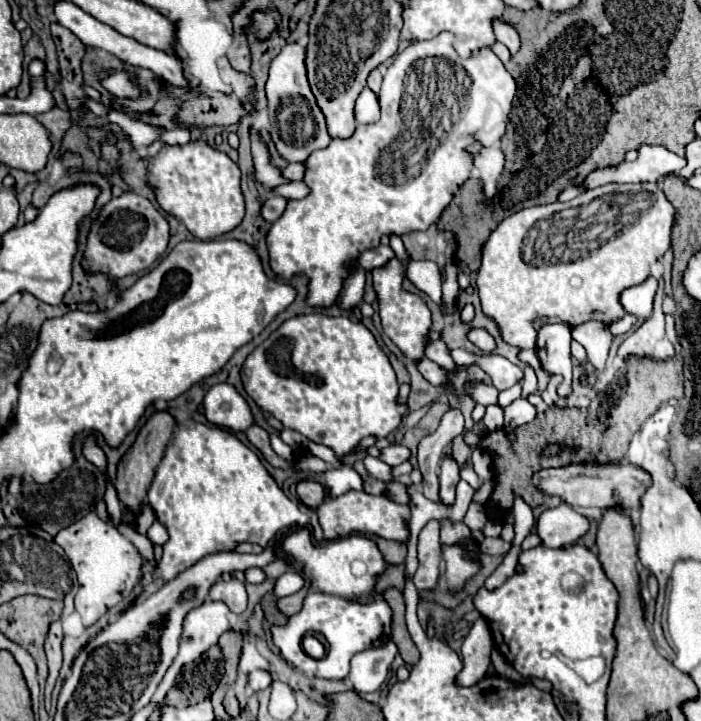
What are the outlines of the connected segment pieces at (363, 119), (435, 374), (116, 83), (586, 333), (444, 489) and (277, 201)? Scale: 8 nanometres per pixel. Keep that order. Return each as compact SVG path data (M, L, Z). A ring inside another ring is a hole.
M364 87L364 91L356 99L354 117L356 117L358 123L376 123L376 119L380 119L378 99L376 99L376 95L368 87Z
M422 359L420 363L416 363L416 369L418 369L418 373L424 375L424 379L430 381L432 385L440 385L440 383L444 383L444 381L448 379L448 375L446 375L434 361L430 361L430 359Z
M118 71L118 73L104 77L102 85L118 97L136 97L138 95L138 89L128 81L128 73L124 73L124 71Z
M586 321L572 329L572 339L584 345L590 365L594 367L596 373L600 373L604 369L604 361L608 357L612 341L612 333L608 331L608 327L600 321Z
M444 455L440 463L440 499L444 503L450 505L454 501L454 491L458 481L460 481L460 467L456 459Z
M270 197L270 199L264 201L260 213L262 213L264 221L276 221L282 215L284 207L286 207L286 199L284 197Z

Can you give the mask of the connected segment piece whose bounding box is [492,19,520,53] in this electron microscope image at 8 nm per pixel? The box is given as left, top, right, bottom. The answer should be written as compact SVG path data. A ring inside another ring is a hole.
M494 19L494 21L492 21L492 29L494 29L496 39L498 39L500 43L504 43L504 45L510 49L510 53L516 53L516 51L520 49L518 33L516 33L508 23L504 23L502 19Z

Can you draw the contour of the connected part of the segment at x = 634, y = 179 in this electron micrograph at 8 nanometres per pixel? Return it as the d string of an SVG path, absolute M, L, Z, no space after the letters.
M640 145L636 161L610 169L596 169L586 177L584 187L596 189L608 183L656 183L660 177L678 173L684 165L684 157L668 151L662 145Z

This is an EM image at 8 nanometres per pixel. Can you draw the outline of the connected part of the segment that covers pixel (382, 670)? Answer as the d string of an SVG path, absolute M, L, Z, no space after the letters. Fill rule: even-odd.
M388 641L376 649L356 653L350 667L350 681L354 689L358 693L376 691L384 683L394 655L398 655L398 647L394 641Z

